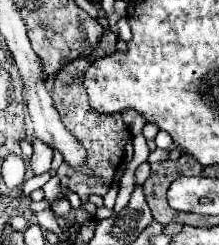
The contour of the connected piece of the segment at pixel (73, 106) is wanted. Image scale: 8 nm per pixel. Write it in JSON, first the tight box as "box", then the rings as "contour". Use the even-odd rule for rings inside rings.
{"box":[53,30,131,202],"contour":[[[105,30],[101,40],[99,40],[97,48],[93,48],[93,52],[89,56],[77,56],[73,62],[65,64],[61,68],[61,72],[57,72],[55,76],[55,88],[53,88],[53,102],[55,108],[61,114],[61,120],[65,124],[65,128],[79,140],[79,144],[85,148],[87,152],[87,160],[85,166],[77,172],[73,166],[69,166],[67,162],[61,164],[61,168],[57,170],[57,176],[61,180],[63,186],[67,186],[69,190],[77,192],[79,198],[83,202],[87,202],[87,198],[91,194],[99,194],[105,196],[109,190],[109,184],[113,182],[115,172],[121,168],[123,158],[125,158],[125,144],[131,138],[131,132],[127,128],[127,124],[123,122],[121,114],[103,114],[103,112],[95,112],[87,100],[87,92],[83,86],[83,74],[89,68],[89,64],[93,64],[93,60],[99,60],[107,54],[113,54],[117,48],[117,36],[113,34],[113,30]]]}

